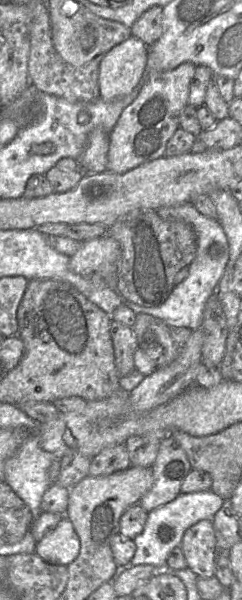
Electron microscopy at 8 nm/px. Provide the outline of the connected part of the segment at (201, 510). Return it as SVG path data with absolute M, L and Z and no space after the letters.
M212 490L180 493L171 502L148 512L143 531L133 539L136 551L130 566L150 564L159 571L166 569L167 558L175 547L180 547L185 531L200 520L212 521L223 503L224 499Z

